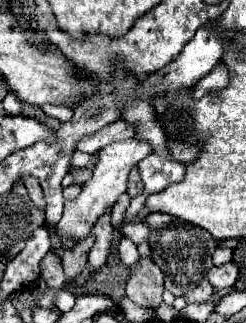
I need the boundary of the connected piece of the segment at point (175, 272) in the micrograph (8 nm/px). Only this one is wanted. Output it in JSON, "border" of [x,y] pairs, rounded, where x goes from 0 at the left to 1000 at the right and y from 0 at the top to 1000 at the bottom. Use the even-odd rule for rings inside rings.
{"border":[[[614,656],[598,669],[598,693],[614,706],[606,762],[622,780],[622,811],[671,848],[671,892],[703,916],[744,916],[760,941],[850,935],[874,910],[866,885],[841,867],[841,848],[866,830],[858,793],[882,768],[874,737],[858,737],[858,724],[833,718],[825,706],[760,693],[752,681],[720,681],[711,669],[679,669],[663,656],[630,656],[630,663]]]}

